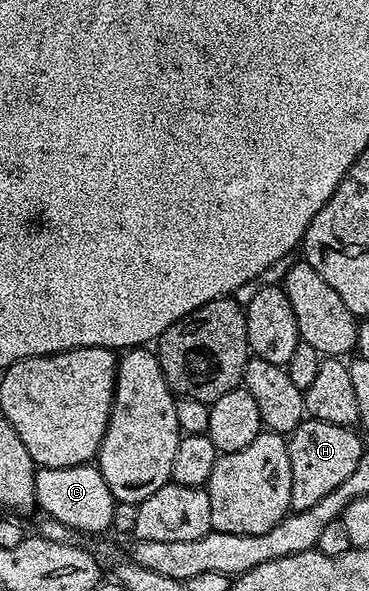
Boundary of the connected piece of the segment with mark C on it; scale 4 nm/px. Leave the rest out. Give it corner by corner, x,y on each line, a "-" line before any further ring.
86,463
69,468
37,467
36,503
45,517
56,519
73,533
104,534
112,527
118,501
112,497
110,486
106,486
106,478
102,478
99,467

